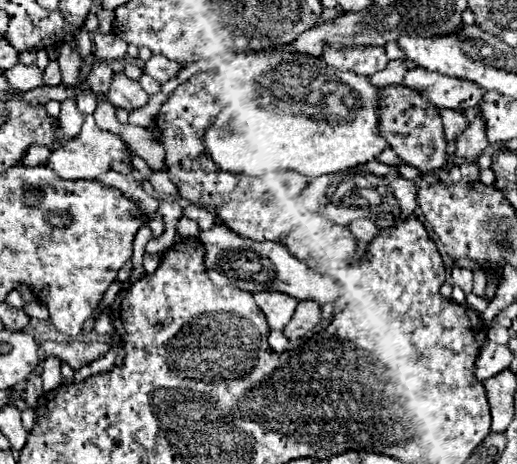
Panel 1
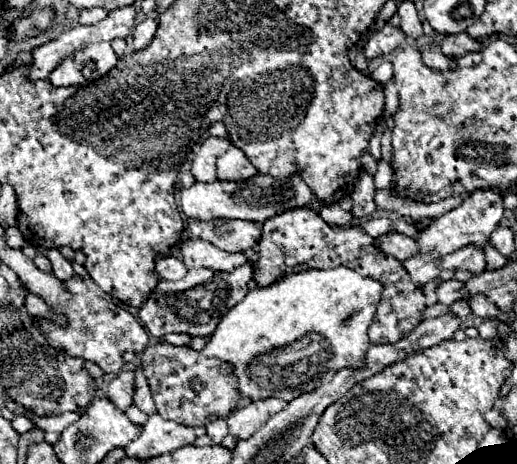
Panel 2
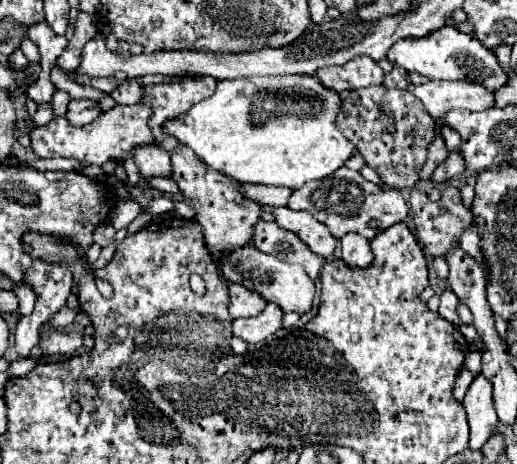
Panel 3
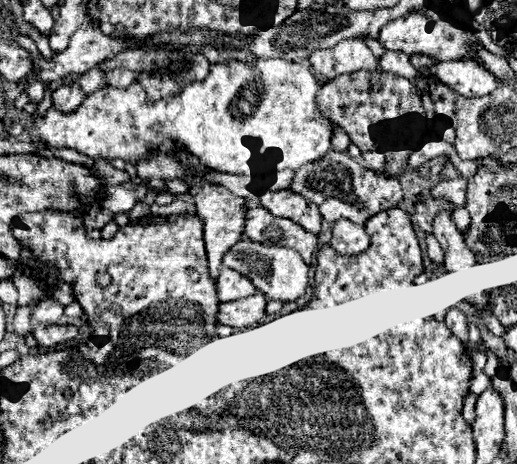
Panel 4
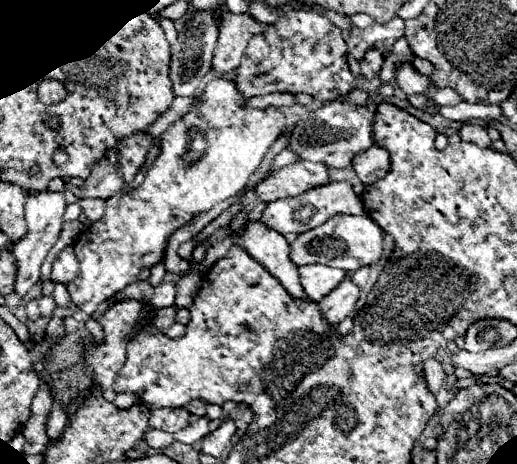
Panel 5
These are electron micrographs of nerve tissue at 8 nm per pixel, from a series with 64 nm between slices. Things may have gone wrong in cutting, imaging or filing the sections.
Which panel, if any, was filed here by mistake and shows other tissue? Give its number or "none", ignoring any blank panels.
none

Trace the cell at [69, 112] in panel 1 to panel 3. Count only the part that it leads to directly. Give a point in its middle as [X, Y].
[45, 113]

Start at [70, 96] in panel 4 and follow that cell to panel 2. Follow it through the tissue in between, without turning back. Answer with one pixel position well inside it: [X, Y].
[470, 258]

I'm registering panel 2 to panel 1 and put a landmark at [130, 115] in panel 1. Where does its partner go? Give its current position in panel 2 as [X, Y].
[448, 277]

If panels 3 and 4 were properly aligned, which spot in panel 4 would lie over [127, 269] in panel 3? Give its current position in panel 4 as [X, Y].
[122, 258]

